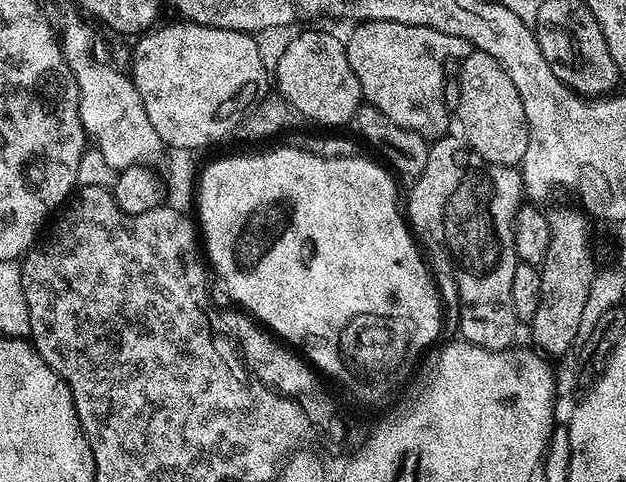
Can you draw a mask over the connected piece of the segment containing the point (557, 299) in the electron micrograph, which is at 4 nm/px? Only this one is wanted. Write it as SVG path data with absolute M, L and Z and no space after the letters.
M578 207L555 209L547 213L549 223L549 251L539 269L541 275L541 303L537 315L529 322L534 348L540 354L558 359L574 344L577 327L581 324L585 299L597 274L595 257L591 254L591 225L586 213Z

